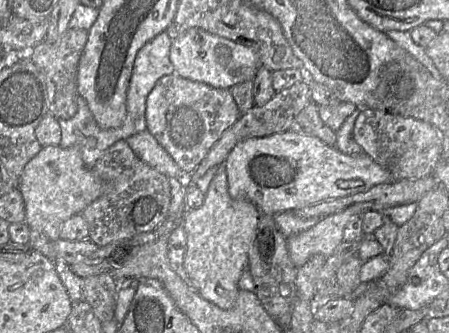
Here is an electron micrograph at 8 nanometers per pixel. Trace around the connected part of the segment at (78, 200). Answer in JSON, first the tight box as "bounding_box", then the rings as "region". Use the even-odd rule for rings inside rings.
{"bounding_box":[17,145,102,241],"region":[[[49,145],[42,147],[25,165],[17,188],[25,203],[25,222],[30,229],[40,232],[50,241],[56,241],[60,238],[62,224],[71,216],[81,214],[97,199],[102,185],[95,171],[85,165],[78,147]]]}

